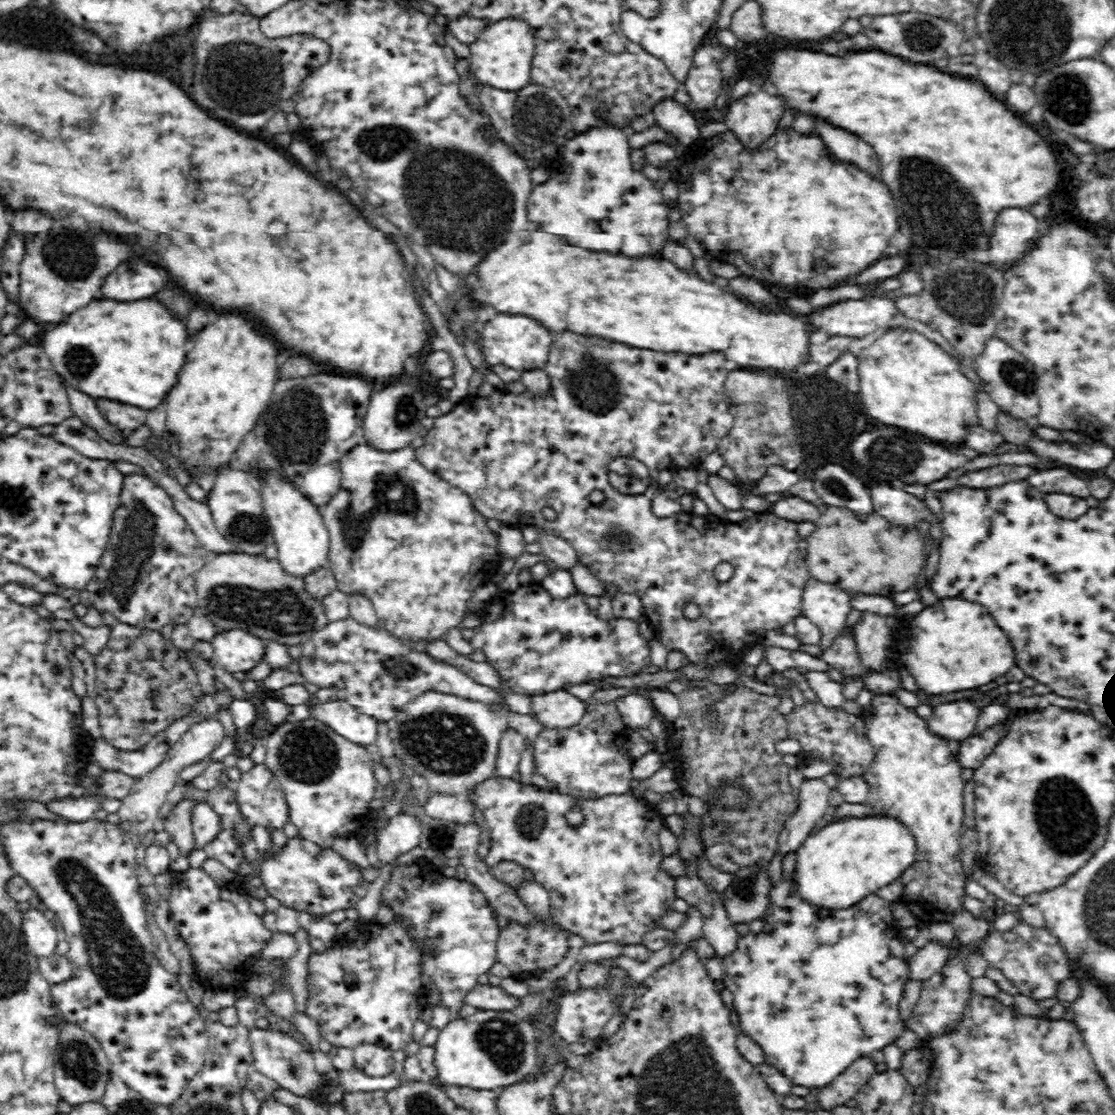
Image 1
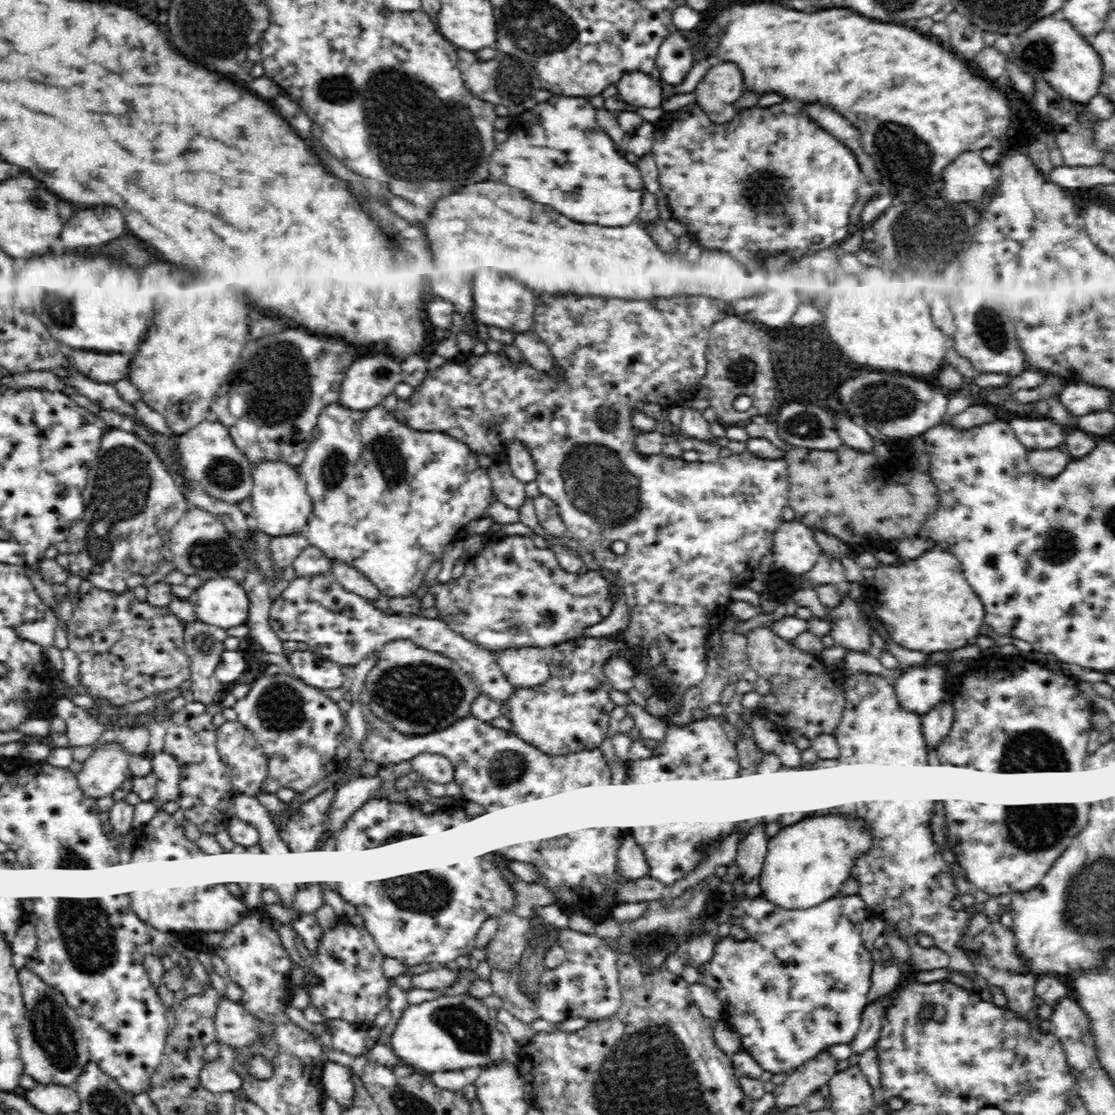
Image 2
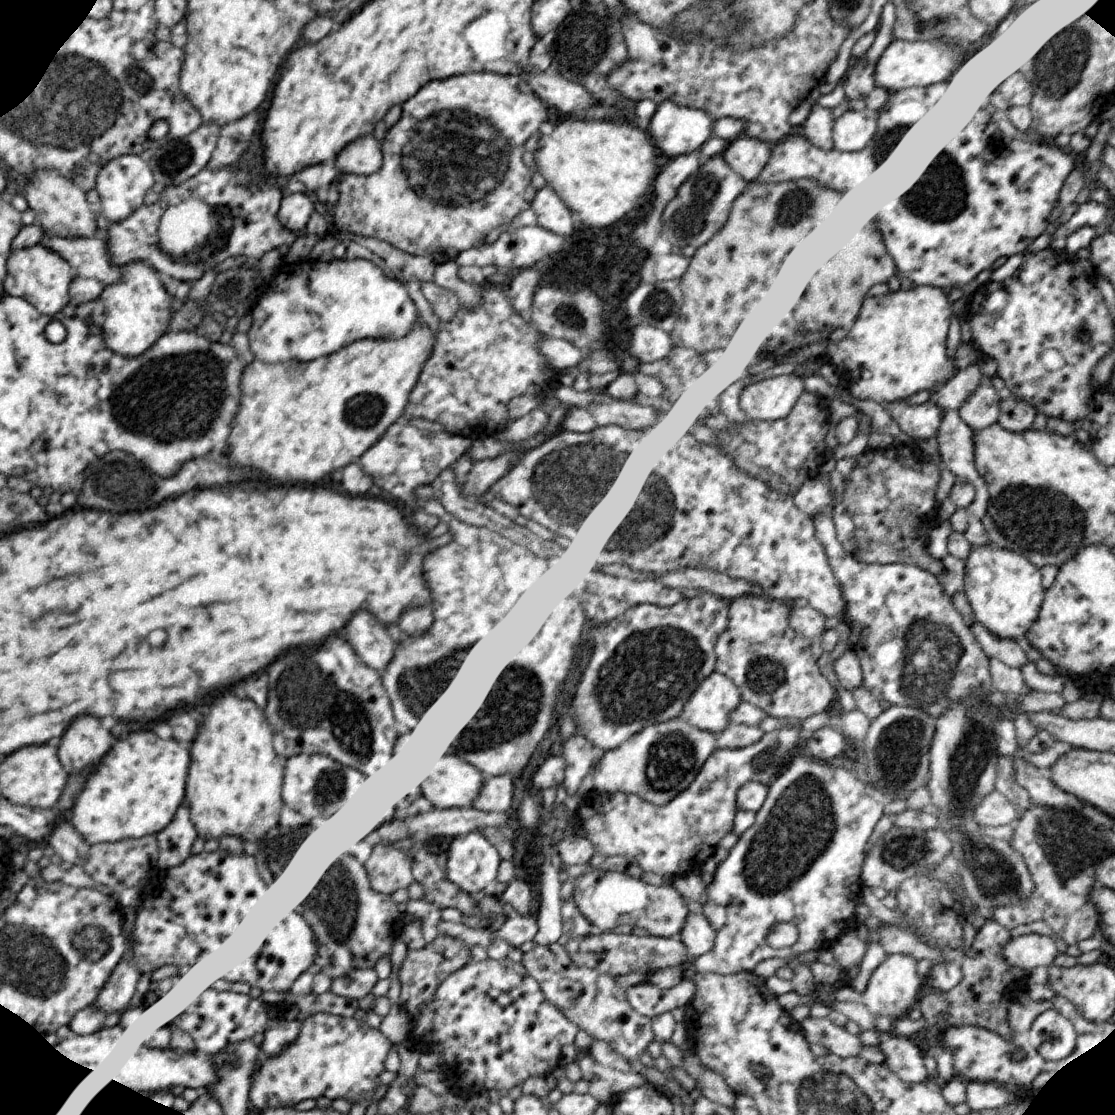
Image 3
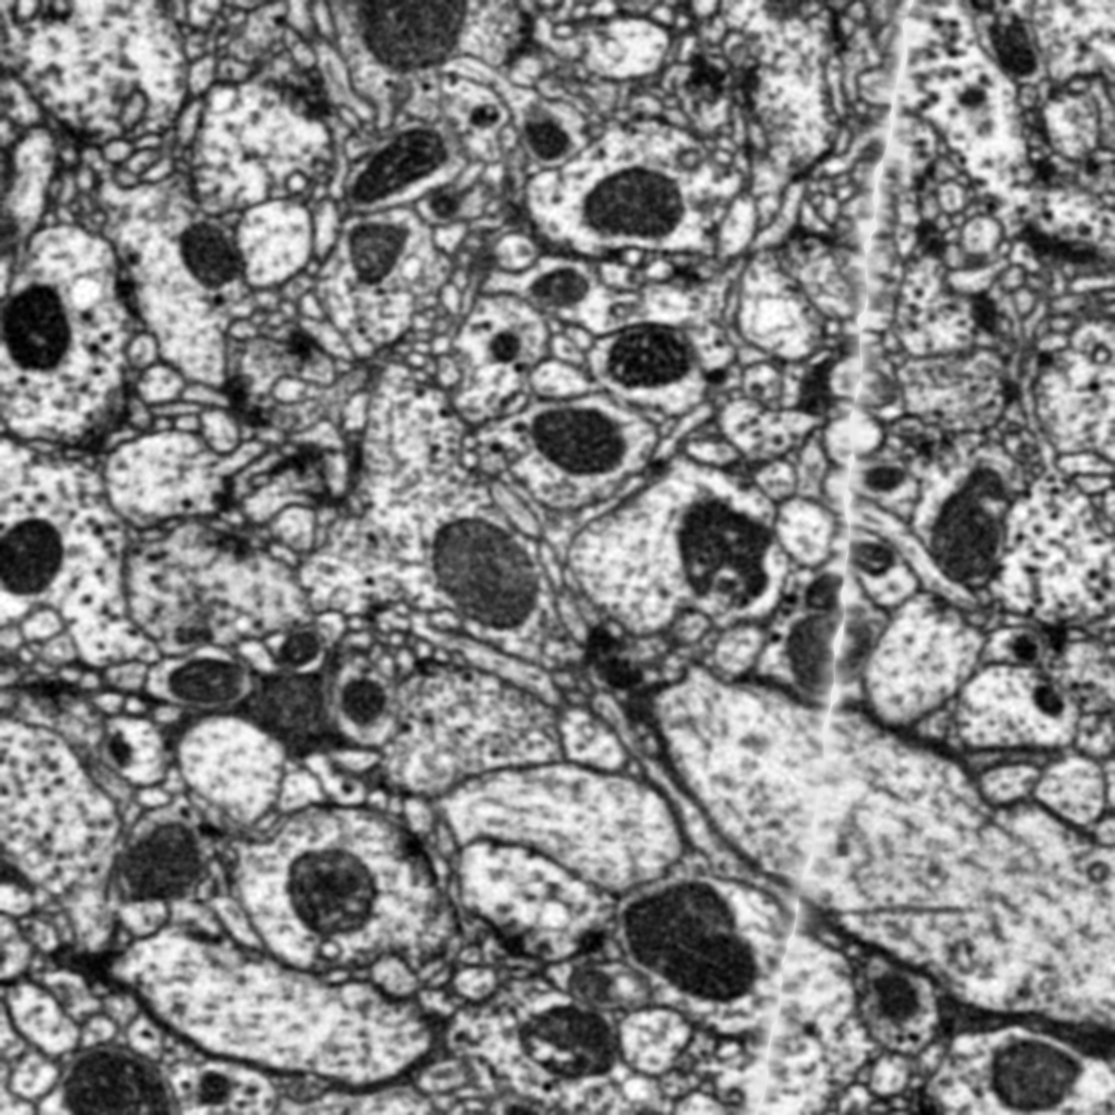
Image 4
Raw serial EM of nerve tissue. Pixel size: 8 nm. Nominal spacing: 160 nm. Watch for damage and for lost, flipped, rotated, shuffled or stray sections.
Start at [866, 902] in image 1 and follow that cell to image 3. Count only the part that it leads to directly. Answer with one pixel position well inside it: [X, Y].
[1087, 623]

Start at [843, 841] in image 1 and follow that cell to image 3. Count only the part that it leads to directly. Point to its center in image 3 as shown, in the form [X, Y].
[1004, 588]

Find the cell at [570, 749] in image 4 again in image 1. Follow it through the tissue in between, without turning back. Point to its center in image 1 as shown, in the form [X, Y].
[520, 342]

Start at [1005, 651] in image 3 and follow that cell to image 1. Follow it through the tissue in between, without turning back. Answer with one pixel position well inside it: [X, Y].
[814, 793]

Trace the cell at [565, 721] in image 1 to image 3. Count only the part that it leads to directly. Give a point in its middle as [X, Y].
[708, 706]

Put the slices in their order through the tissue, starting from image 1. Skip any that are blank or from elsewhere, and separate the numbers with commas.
1, 2, 4, 3

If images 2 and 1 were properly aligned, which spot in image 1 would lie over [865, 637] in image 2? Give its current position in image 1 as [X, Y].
[892, 689]

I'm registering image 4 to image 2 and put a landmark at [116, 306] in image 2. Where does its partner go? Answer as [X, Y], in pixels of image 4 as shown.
[990, 714]

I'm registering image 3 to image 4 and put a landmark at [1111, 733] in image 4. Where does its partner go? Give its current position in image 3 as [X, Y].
[45, 839]

